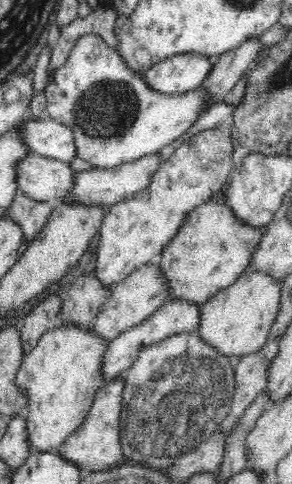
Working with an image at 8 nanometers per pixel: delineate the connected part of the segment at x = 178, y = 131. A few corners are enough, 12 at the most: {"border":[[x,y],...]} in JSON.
{"border":[[94,34],[45,115],[108,170],[186,134],[211,95],[160,94]]}

